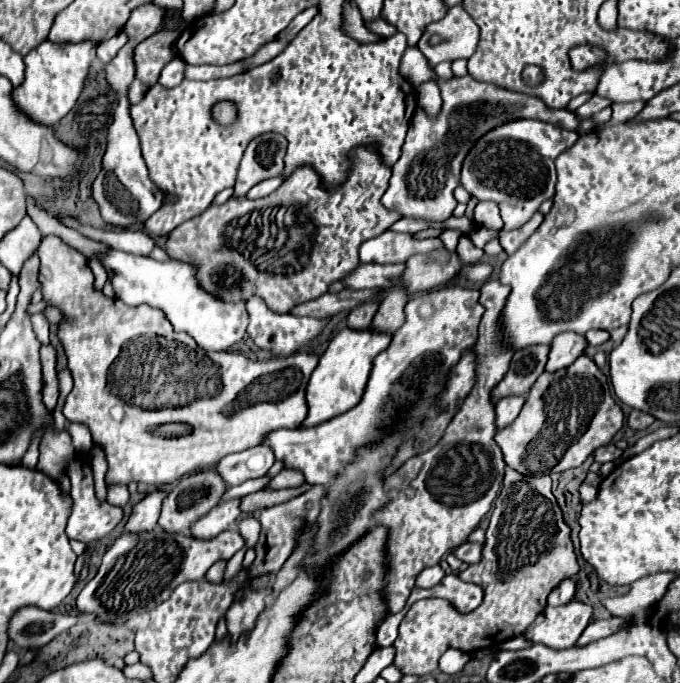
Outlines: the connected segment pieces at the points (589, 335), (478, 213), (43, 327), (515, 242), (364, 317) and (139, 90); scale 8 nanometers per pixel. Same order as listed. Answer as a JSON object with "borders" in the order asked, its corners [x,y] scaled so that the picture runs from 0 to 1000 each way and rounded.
{"borders":[[[[868,483],[859,492],[862,492],[862,498],[865,498],[868,507],[882,507],[882,504],[888,504],[897,495],[891,483]]],[[[703,296],[697,305],[697,325],[715,334],[738,334],[738,319],[729,296]]],[[[50,460],[47,463],[47,477],[50,477],[50,486],[53,486],[53,495],[62,507],[71,504],[71,471],[62,466],[62,460]]],[[[788,310],[788,313],[779,319],[779,325],[774,325],[771,331],[765,331],[765,334],[759,334],[759,337],[750,337],[750,340],[744,340],[744,337],[735,340],[735,357],[738,357],[738,363],[744,366],[747,375],[756,372],[756,369],[785,343],[785,337],[794,331],[797,319],[800,319],[800,316],[797,316],[794,310]]],[[[538,442],[538,445],[532,445],[515,457],[509,474],[518,483],[538,483],[544,477],[553,454],[556,454],[556,442]]],[[[199,116],[188,130],[188,142],[191,146],[191,154],[201,152],[209,146],[212,138],[216,135],[216,127],[213,127],[206,117]]]]}

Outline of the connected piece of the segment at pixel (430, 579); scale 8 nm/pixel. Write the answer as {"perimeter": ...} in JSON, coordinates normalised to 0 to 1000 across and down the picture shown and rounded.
{"perimeter":[[[635,829],[635,832],[626,832],[624,837],[618,837],[612,843],[612,858],[615,861],[635,861],[641,858],[647,849],[653,846],[653,835],[647,829]]]}

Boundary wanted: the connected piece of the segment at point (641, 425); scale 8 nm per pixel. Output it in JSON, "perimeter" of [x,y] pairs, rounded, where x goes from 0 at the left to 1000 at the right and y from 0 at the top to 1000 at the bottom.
{"perimeter":[[[929,600],[924,609],[924,624],[932,630],[947,630],[962,618],[962,609],[944,603],[944,600]]]}

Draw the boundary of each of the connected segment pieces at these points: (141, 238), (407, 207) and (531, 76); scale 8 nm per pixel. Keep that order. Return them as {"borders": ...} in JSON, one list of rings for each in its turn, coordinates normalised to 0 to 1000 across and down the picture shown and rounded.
{"borders":[[[[94,319],[88,325],[101,334],[112,334],[115,340],[121,340],[129,348],[138,348],[138,351],[147,351],[147,354],[165,360],[168,366],[191,369],[191,372],[200,372],[200,375],[218,375],[229,363],[229,351],[209,337],[153,340],[153,337],[141,337],[135,331],[118,331],[118,327],[106,319]]],[[[615,67],[597,70],[588,94],[588,108],[597,111],[600,117],[606,114],[603,120],[609,126],[629,117],[641,119],[650,132],[650,146],[653,146],[650,167],[644,176],[632,176],[624,167],[624,161],[615,161],[609,167],[597,196],[597,208],[591,214],[591,228],[576,246],[574,272],[562,287],[562,302],[585,310],[588,316],[609,316],[615,322],[629,322],[629,325],[659,322],[674,299],[665,281],[676,269],[679,234],[688,225],[697,202],[706,202],[715,190],[724,190],[726,184],[744,179],[747,173],[791,173],[841,193],[850,193],[853,187],[850,170],[832,158],[809,161],[791,143],[756,138],[750,132],[738,132],[732,126],[703,120],[691,114],[691,108],[659,119],[647,117],[638,102],[629,97],[626,82],[618,76]]],[[[778,95],[769,102],[771,119],[779,126],[788,126],[800,117],[800,105],[794,97]]]]}

